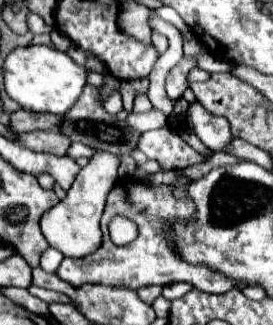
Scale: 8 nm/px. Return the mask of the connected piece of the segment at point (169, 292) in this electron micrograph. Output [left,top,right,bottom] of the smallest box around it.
[163,284,193,300]

